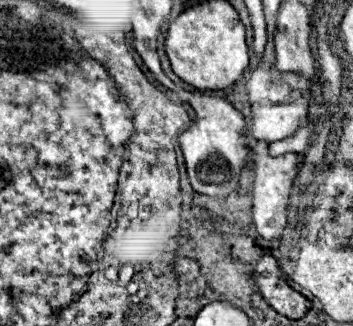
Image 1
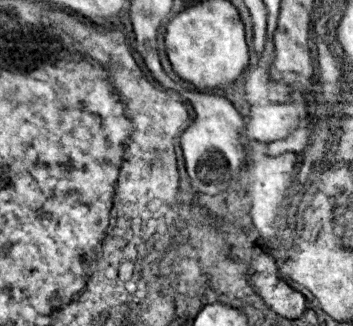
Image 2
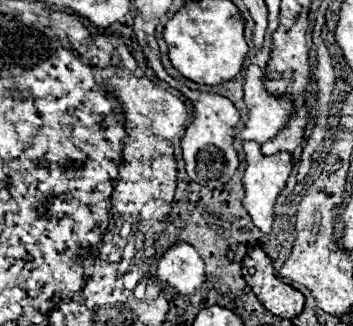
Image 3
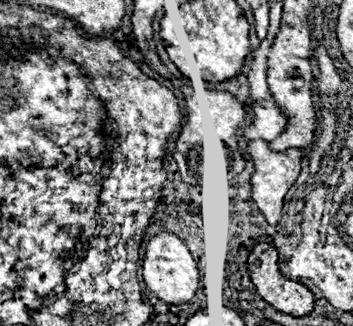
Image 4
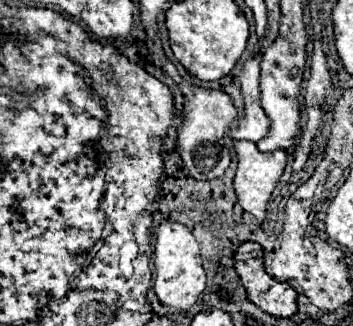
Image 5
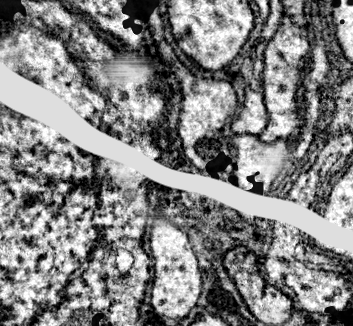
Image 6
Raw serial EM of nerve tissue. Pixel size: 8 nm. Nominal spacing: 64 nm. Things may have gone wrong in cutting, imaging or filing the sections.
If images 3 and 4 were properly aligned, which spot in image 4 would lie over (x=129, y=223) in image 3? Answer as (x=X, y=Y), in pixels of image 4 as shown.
(x=118, y=224)

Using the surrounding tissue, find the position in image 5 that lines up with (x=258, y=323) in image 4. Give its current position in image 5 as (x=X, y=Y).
(x=250, y=324)

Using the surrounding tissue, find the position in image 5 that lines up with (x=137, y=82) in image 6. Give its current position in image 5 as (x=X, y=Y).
(x=134, y=88)

